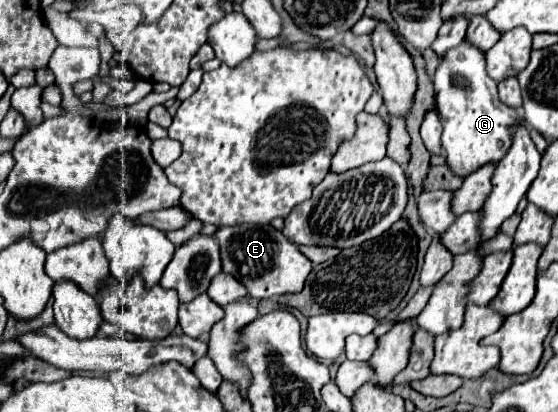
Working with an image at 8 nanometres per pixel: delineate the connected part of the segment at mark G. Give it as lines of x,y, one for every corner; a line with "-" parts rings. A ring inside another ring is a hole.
464,39
460,45
448,49
436,69
434,91
436,109
428,109
428,113
424,115
420,135
430,153
442,153
442,149
446,151
448,165
456,175
466,177
490,161
500,161
500,157
508,153
508,125
512,125
512,121
520,121
520,115
498,99
496,81
488,77
484,53
478,47
470,45
-
436,111
440,113
440,117

